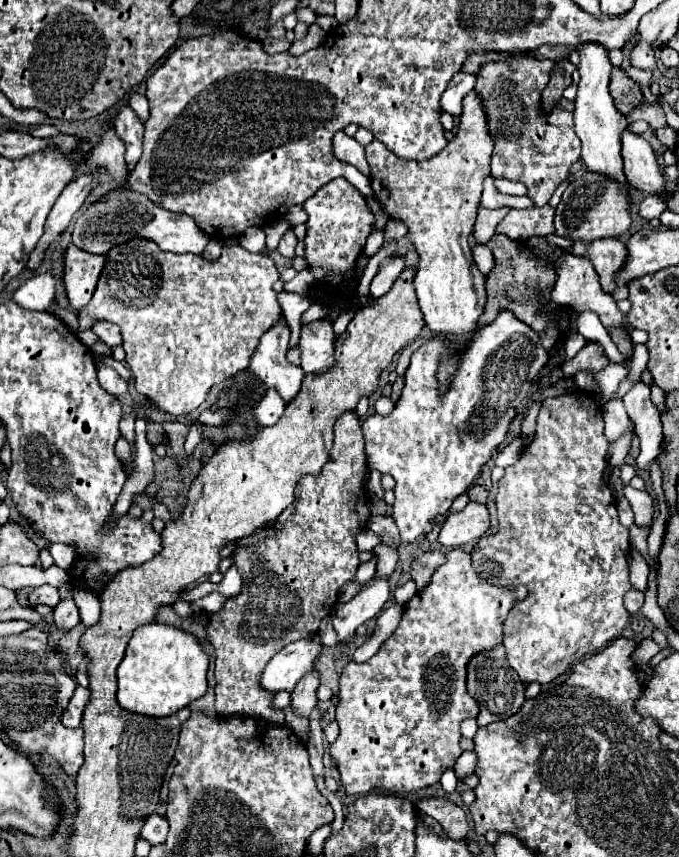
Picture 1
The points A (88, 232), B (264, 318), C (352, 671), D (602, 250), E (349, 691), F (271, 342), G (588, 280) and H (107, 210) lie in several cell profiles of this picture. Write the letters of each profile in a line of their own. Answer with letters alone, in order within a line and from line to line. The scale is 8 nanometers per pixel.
A H
B
C E
D
F
G

